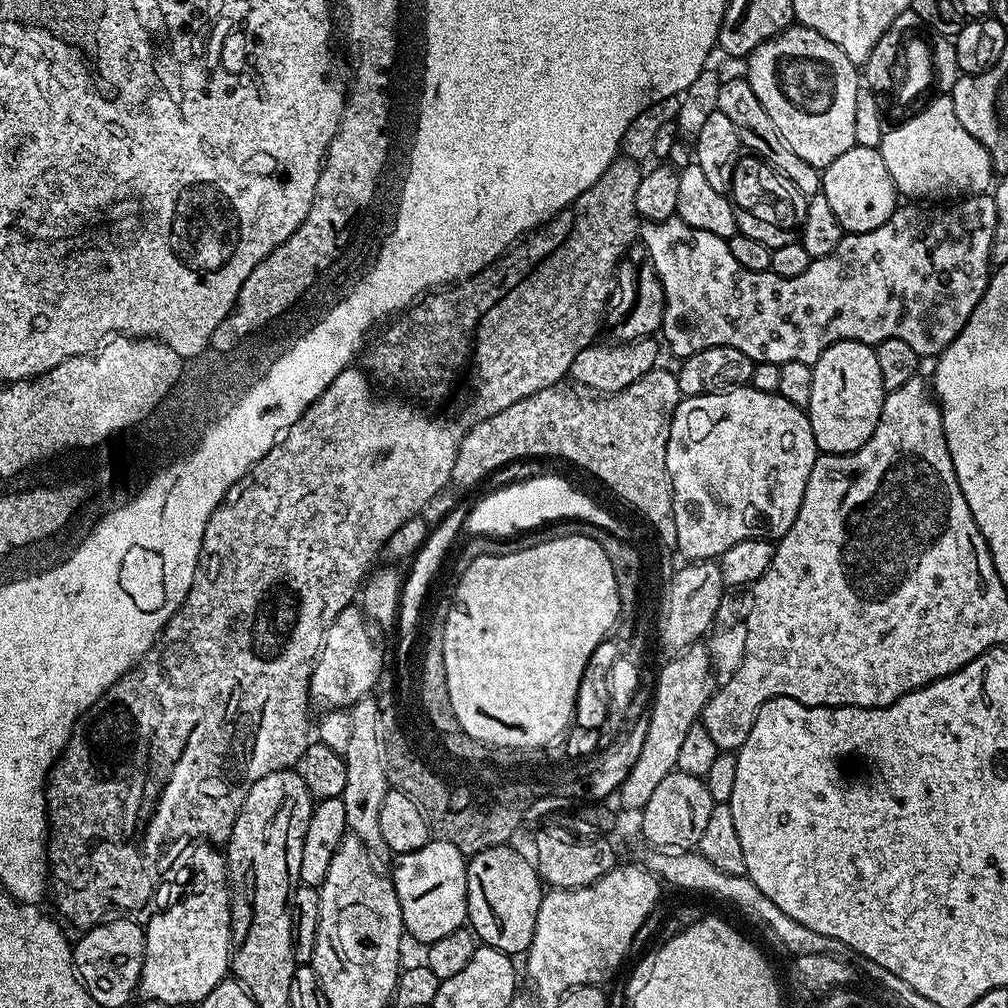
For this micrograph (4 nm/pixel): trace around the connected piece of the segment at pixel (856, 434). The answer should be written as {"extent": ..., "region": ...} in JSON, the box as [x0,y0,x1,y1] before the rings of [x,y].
{"extent":[806,340,886,456],"region":[[[857,340],[832,344],[816,359],[812,373],[814,390],[806,411],[817,449],[834,456],[857,452],[874,434],[886,395],[875,347]]]}

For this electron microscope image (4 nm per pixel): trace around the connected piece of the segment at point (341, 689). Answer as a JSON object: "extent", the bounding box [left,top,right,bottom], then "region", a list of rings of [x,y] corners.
{"extent":[308,606,379,710],"region":[[[349,606],[338,614],[338,618],[328,627],[324,647],[312,665],[308,690],[313,701],[325,704],[328,710],[348,710],[359,700],[365,699],[379,667],[377,641],[368,632],[372,633],[359,607]]]}

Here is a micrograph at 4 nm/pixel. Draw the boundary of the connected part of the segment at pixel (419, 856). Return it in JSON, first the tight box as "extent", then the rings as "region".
{"extent":[390,838,468,946],"region":[[[432,838],[418,850],[399,853],[395,860],[390,879],[402,910],[404,931],[411,939],[413,936],[421,946],[427,946],[465,927],[468,919],[468,866],[466,856],[458,846]]]}

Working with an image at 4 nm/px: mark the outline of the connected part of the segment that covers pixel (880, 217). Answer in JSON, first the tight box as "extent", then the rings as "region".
{"extent":[822,144,898,234],"region":[[[861,144],[846,150],[846,154],[834,158],[834,162],[823,169],[822,195],[830,202],[830,210],[834,210],[841,229],[848,234],[878,230],[898,207],[896,183],[890,178],[890,170],[886,170],[886,162],[882,162],[880,149]]]}

